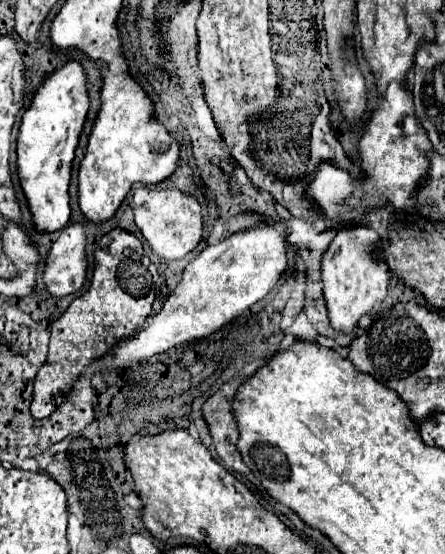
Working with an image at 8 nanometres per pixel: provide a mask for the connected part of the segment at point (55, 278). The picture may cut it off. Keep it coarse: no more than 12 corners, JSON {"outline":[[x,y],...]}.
{"outline":[[72,224],[50,248],[46,290],[56,298],[86,282],[86,232]]}

